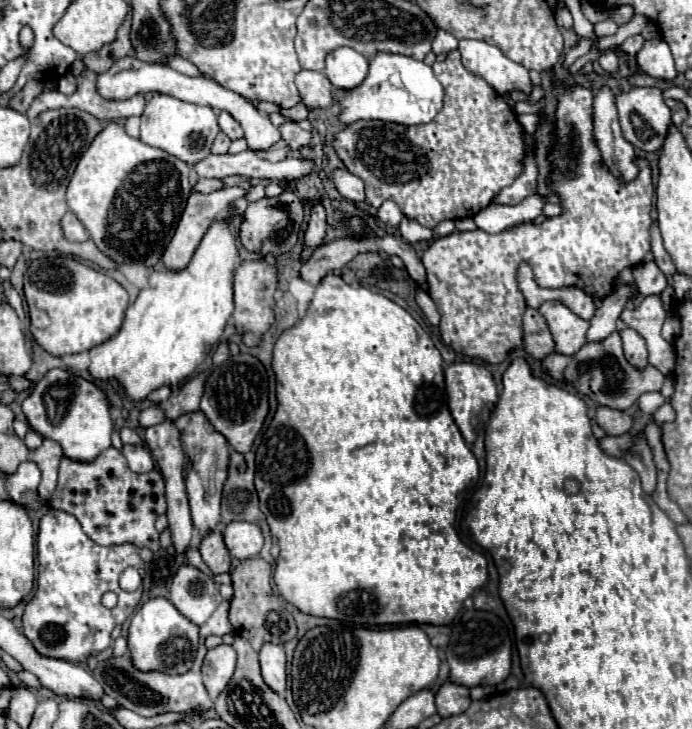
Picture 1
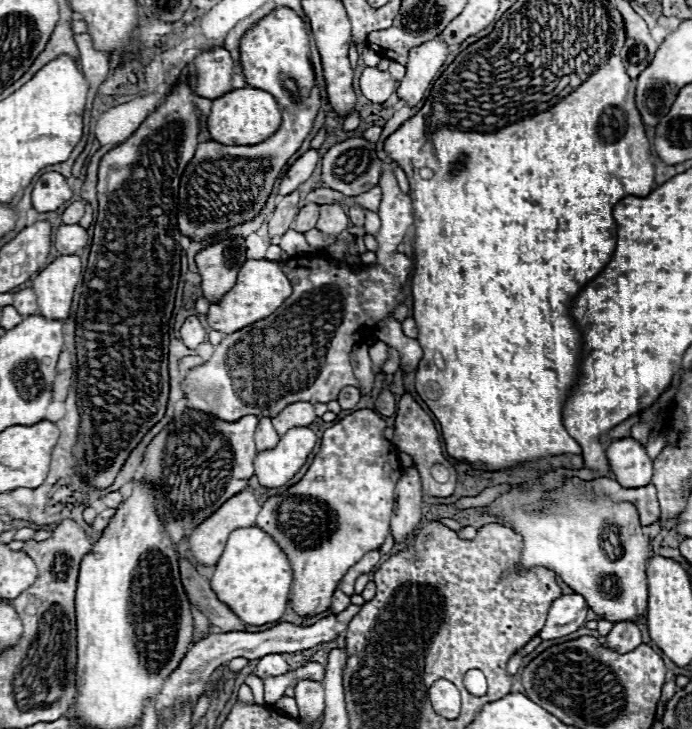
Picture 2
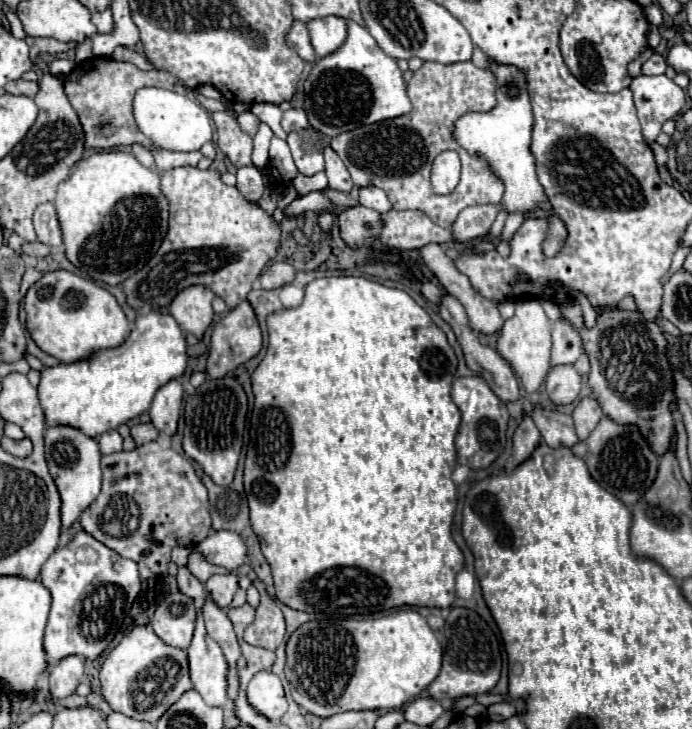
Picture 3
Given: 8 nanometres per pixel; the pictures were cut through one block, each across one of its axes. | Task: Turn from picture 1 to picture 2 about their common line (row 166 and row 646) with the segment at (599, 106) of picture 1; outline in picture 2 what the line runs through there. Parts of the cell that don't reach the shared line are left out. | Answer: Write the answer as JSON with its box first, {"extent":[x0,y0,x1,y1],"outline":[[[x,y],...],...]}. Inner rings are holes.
{"extent":[606,622,642,654],"outline":[[[616,622],[612,632],[608,634],[608,642],[606,642],[608,648],[612,648],[620,654],[626,654],[626,652],[638,648],[640,644],[642,644],[642,634],[634,622]]]}

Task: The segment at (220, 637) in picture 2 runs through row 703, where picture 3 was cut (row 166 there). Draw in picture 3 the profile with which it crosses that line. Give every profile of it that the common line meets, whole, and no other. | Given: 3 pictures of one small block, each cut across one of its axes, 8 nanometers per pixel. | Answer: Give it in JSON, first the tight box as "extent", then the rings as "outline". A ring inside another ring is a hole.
{"extent":[64,58,202,170],"outline":[[[92,58],[82,64],[76,64],[76,68],[70,72],[70,76],[64,80],[64,92],[74,106],[80,124],[86,132],[86,148],[118,148],[118,146],[130,146],[134,142],[146,146],[156,160],[156,170],[170,170],[178,166],[196,166],[202,158],[202,152],[170,152],[160,146],[156,146],[150,138],[146,138],[132,116],[132,98],[136,90],[156,86],[156,88],[174,88],[174,76],[168,72],[152,70],[144,72],[138,70],[134,64],[118,62],[112,58]]]}

